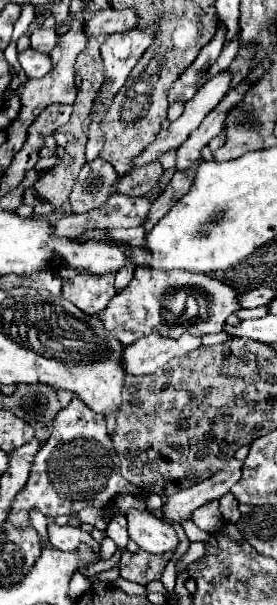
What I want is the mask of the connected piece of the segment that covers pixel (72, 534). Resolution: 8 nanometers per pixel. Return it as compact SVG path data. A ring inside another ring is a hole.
M55 522L47 524L47 534L49 534L49 544L57 550L63 552L75 552L83 542L85 544L93 544L93 548L99 550L99 542L95 542L89 532L83 532L79 526L57 526Z

